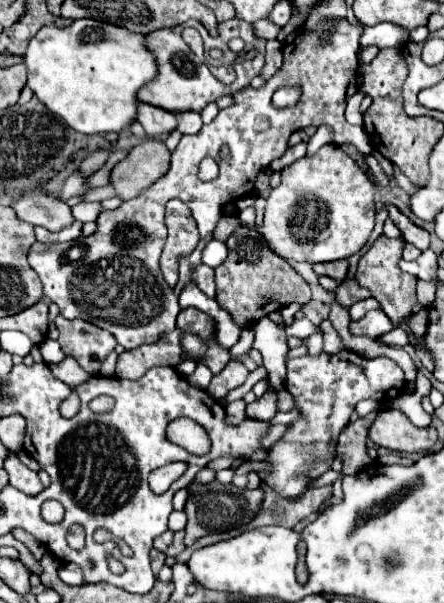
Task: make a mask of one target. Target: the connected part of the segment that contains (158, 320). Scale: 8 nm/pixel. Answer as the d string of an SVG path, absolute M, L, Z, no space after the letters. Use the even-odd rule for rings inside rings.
M323 18L323 28L325 42L323 32L301 30L293 42L283 46L283 66L263 88L243 88L233 96L235 104L221 110L211 124L193 136L183 136L171 154L169 172L133 200L123 202L115 210L103 210L97 218L95 234L51 246L33 244L29 264L39 274L45 296L59 306L63 318L81 318L109 330L125 350L171 334L177 318L177 286L167 286L159 268L159 256L167 238L163 214L169 200L179 198L189 206L201 234L197 250L179 260L179 282L193 278L209 298L215 298L213 268L201 262L201 252L213 240L213 230L223 218L225 204L255 190L257 174L287 150L289 136L295 130L327 124L335 132L333 144L341 146L349 142L361 154L373 152L365 130L351 126L343 114L347 98L359 90L359 38L365 26L351 24L347 18ZM281 86L301 86L303 96L299 104L283 110L273 108L271 94ZM221 144L229 144L231 162L217 158ZM205 156L211 156L219 164L219 176L211 182L203 182L197 176L199 162Z

